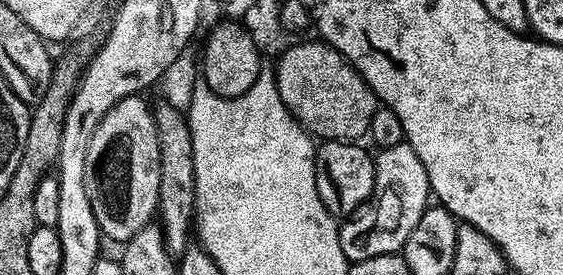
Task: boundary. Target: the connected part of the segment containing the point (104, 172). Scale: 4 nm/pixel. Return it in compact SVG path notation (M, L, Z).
M135 95L123 98L101 119L86 153L85 189L105 238L129 241L153 220L159 203L159 137L153 110Z

